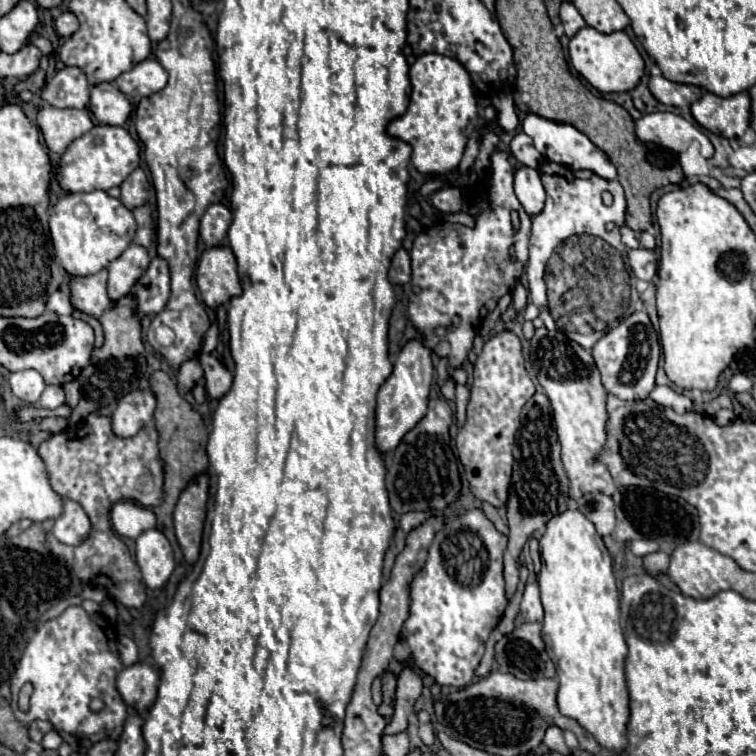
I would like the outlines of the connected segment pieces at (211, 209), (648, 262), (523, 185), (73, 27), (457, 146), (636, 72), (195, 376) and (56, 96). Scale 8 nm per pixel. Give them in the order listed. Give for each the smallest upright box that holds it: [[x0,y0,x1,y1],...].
[[200,204,232,246],[628,248,656,280],[514,166,546,216],[54,10,78,38],[388,54,478,174],[568,26,644,92],[178,358,202,394],[40,68,88,108]]

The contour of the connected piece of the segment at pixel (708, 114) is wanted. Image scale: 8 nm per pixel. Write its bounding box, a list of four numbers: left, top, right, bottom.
[690,92,750,138]

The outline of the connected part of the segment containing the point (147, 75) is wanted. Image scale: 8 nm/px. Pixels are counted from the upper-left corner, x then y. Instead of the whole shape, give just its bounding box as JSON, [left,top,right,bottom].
[114,58,168,98]

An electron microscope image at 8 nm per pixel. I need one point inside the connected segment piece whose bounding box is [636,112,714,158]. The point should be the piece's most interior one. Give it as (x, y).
(672, 131)

